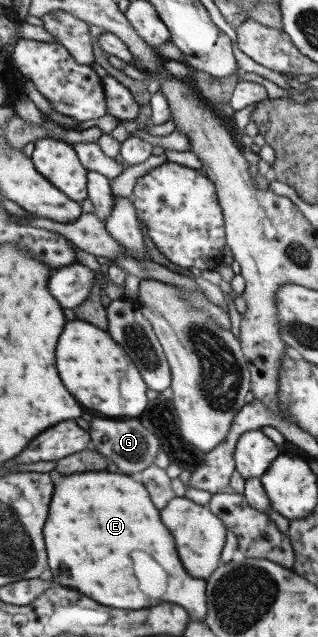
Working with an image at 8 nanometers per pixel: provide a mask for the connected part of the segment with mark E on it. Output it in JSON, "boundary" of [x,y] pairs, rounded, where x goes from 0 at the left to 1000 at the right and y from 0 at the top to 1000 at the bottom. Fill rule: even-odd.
{"boundary":[[[173,738],[154,744],[173,760],[167,785],[154,791],[154,813],[142,819],[135,838],[142,838],[142,857],[148,857],[148,876],[154,892],[167,898],[167,911],[204,923],[242,926],[255,932],[274,932],[299,945],[318,945],[330,951],[355,954],[399,954],[399,958],[437,958],[462,951],[487,951],[506,945],[544,945],[575,951],[607,973],[638,973],[651,961],[648,909],[594,904],[582,892],[569,889],[569,879],[550,863],[550,848],[538,835],[513,826],[500,813],[500,801],[481,794],[469,772],[443,757],[425,757],[399,744],[362,744],[362,741],[261,741],[261,744],[179,744]],[[437,867],[437,876],[462,870],[481,882],[494,882],[494,895],[481,904],[450,907],[437,914],[437,904],[425,898],[425,873]]]}

